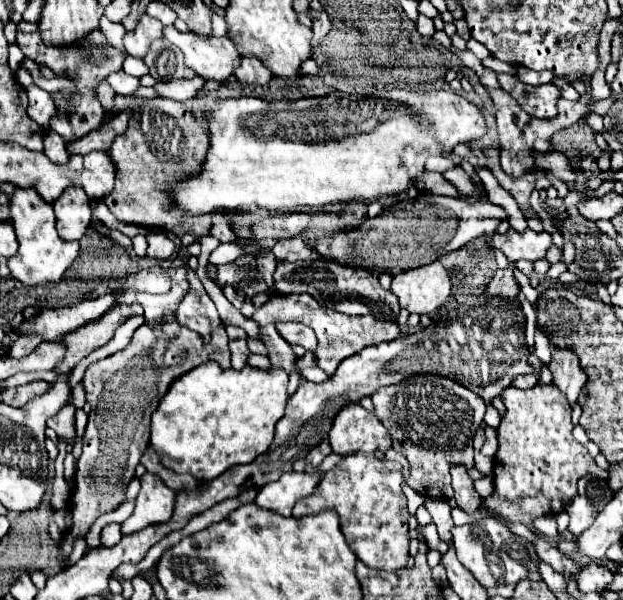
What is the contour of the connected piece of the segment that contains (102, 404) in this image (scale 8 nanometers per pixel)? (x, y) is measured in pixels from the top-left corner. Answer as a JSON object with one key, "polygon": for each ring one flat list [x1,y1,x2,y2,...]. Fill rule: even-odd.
{"polygon":[[173,310,163,314,163,324,143,324,135,330,127,348,93,362,85,370,87,404,91,406,89,424,83,436,83,454,77,462,77,484,71,498,73,528,61,540,61,560,71,554,71,544,77,536,85,536,89,526,99,514,113,512,123,500,129,480,135,474,141,454,149,446,149,422,157,410,159,400,165,396,169,386,195,366,217,360,221,368,229,368,229,354,223,352,227,346,225,324,211,332,211,340,205,342,197,332,183,328],[111,474,123,474,125,478,113,478]]}

